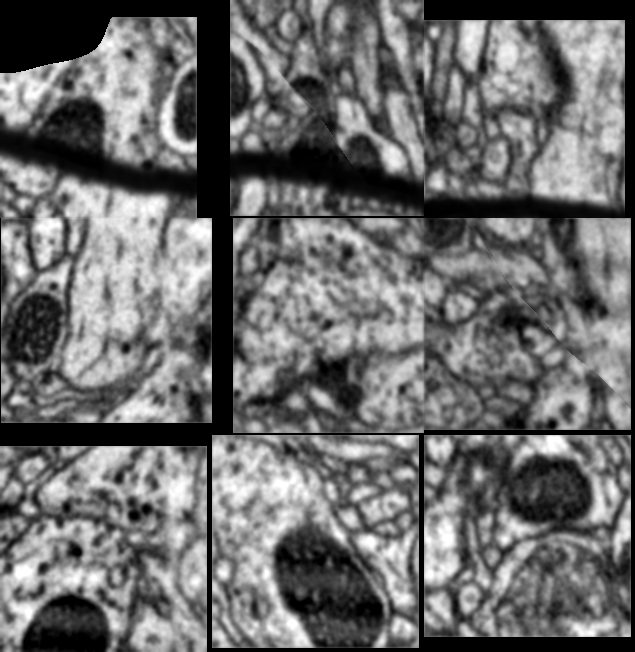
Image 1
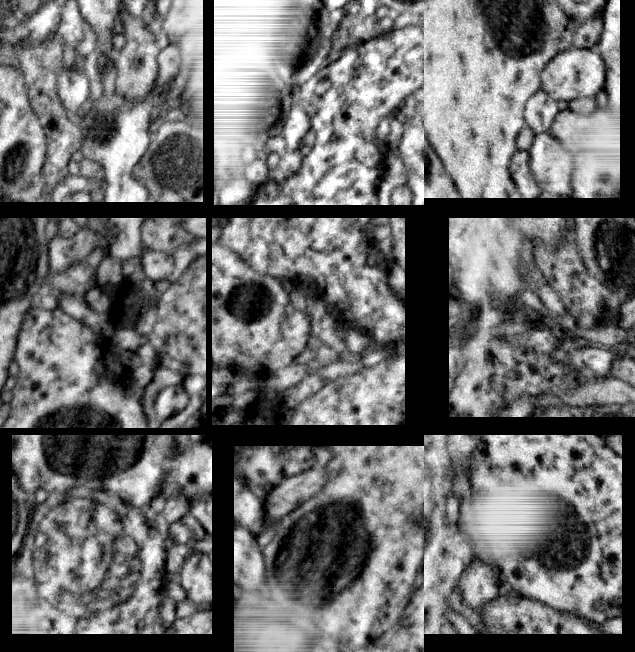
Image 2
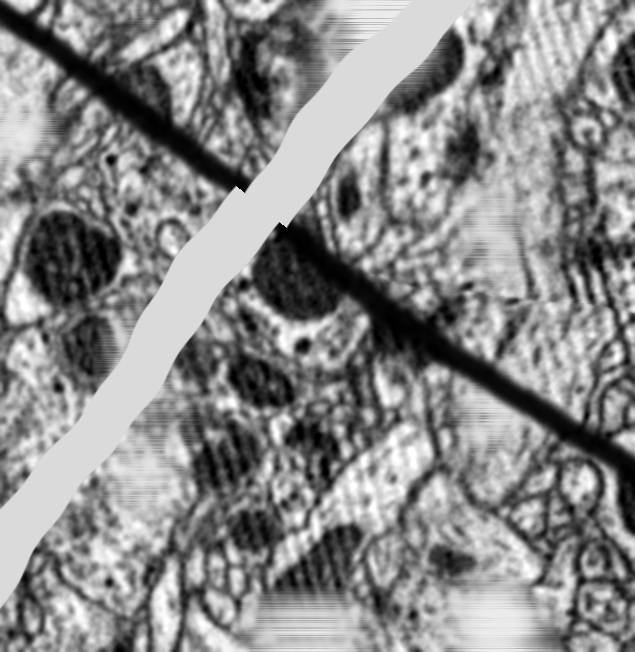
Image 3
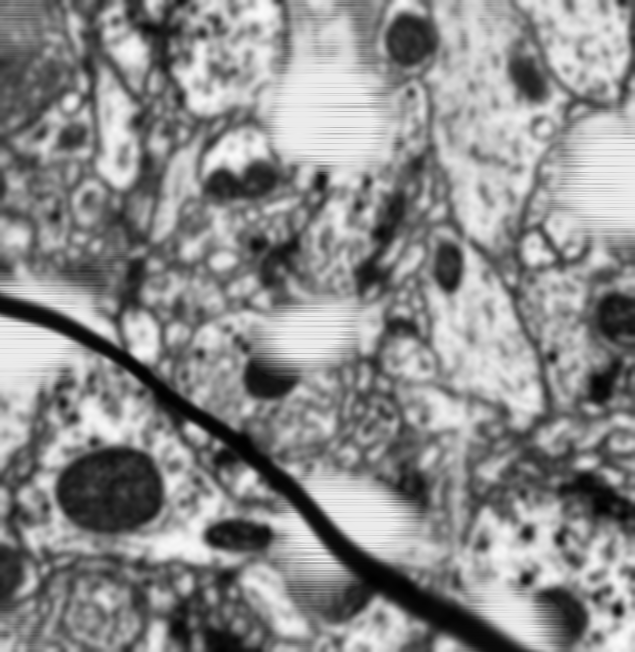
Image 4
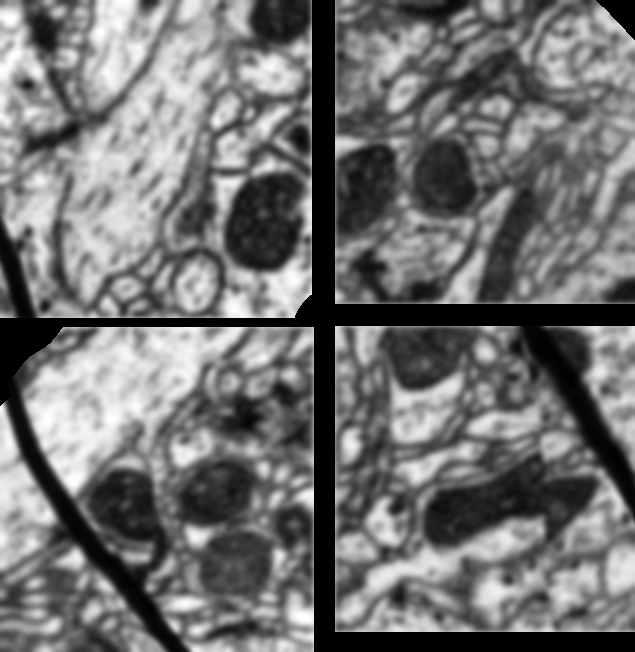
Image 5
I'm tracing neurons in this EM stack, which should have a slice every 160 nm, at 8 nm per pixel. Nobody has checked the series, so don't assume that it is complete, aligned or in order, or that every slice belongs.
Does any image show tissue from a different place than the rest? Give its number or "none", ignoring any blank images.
none

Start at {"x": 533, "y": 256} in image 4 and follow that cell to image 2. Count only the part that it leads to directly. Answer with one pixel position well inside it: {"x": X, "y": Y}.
{"x": 520, "y": 166}

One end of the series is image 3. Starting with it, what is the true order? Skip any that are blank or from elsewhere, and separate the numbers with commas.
3, 5, 1, 2, 4

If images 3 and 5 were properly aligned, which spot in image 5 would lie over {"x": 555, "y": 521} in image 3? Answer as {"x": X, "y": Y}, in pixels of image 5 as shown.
{"x": 251, "y": 113}

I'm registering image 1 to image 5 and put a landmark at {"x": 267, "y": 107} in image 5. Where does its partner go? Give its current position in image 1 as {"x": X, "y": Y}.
{"x": 30, "y": 208}

